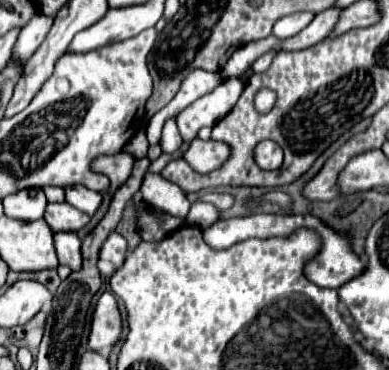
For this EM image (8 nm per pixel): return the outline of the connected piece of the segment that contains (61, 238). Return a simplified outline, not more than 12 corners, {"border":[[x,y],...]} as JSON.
{"border":[[55,233],[61,265],[81,269],[81,239],[75,233]]}

